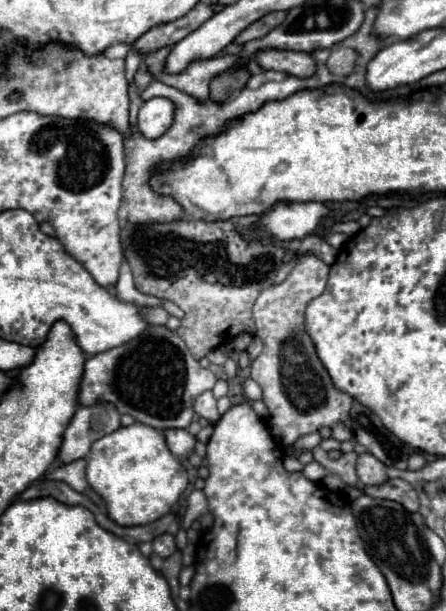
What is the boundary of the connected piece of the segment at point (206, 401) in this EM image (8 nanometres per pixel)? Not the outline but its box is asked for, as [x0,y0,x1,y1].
[194,391,220,421]

